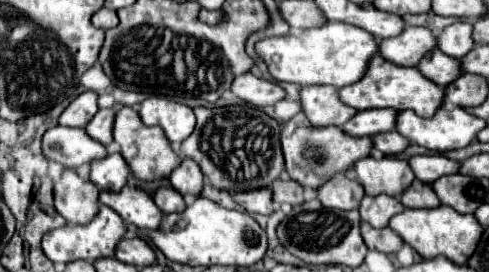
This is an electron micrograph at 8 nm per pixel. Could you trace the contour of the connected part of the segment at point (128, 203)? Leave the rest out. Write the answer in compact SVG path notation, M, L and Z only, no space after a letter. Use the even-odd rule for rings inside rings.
M124 186L120 192L102 190L100 204L106 204L112 210L116 210L126 224L134 224L146 230L158 230L164 216L144 190L130 186Z

